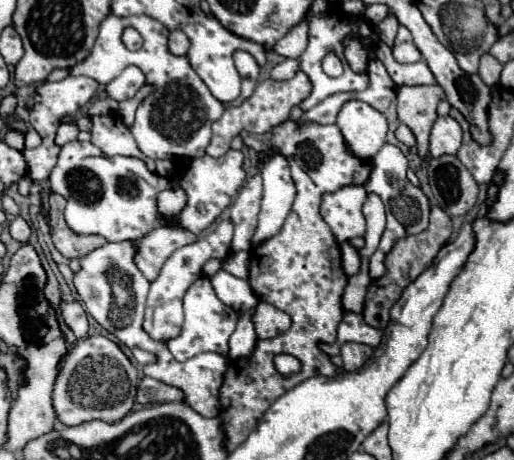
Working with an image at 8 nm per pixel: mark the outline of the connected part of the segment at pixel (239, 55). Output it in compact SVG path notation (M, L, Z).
M237 51L233 55L233 59L235 59L235 67L237 67L237 71L241 75L241 81L243 81L243 91L241 91L239 99L235 101L235 105L241 105L253 93L253 89L257 85L259 65L257 65L255 57L251 53L247 53L247 51Z

